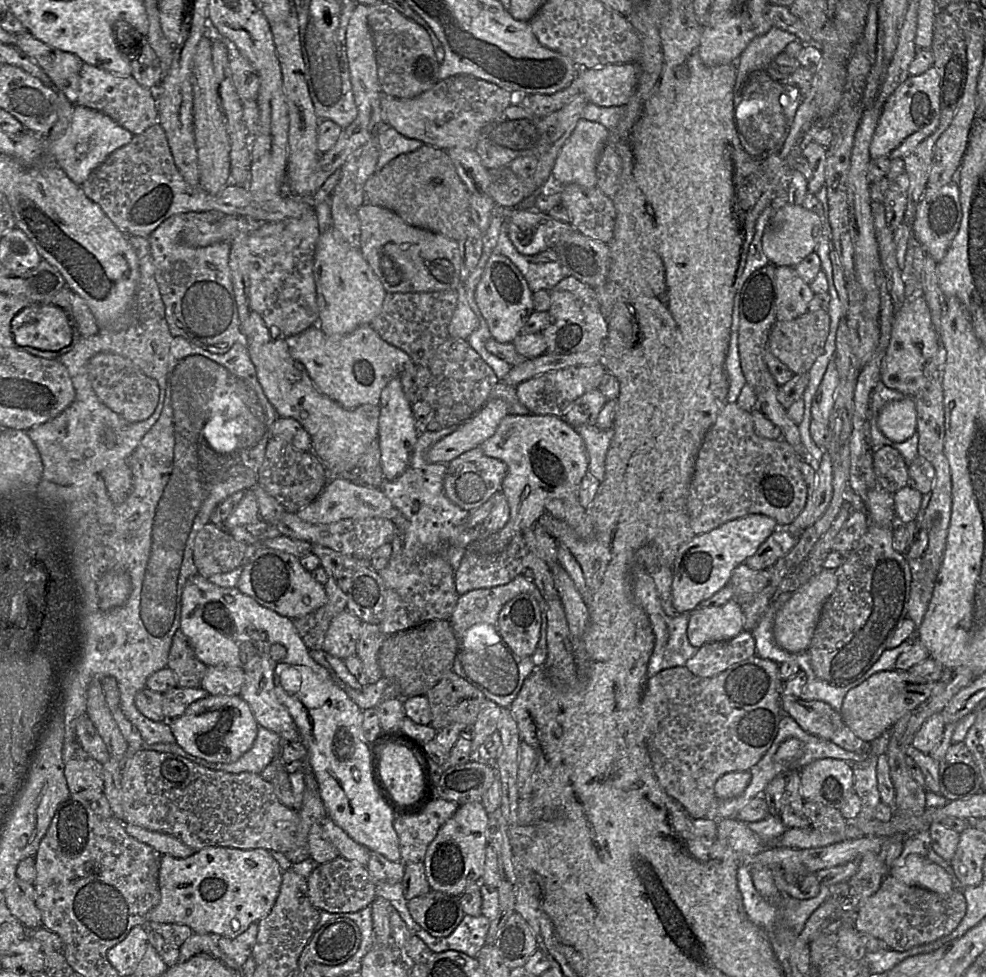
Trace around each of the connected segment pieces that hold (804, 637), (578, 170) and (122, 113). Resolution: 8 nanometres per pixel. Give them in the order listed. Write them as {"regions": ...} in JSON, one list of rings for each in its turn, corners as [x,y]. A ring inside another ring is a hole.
{"regions":[[[[823,568],[806,584],[792,593],[791,598],[778,611],[773,627],[776,643],[784,650],[796,653],[807,651],[818,623],[822,607],[838,584],[835,569]]],[[[583,117],[580,118],[555,161],[552,170],[552,184],[554,186],[564,186],[576,183],[587,188],[595,187],[597,185],[597,162],[609,135],[610,131],[602,124],[586,120]]],[[[84,63],[79,73],[79,95],[75,105],[99,111],[133,135],[138,135],[158,120],[155,90],[142,87],[132,75],[122,76]]]]}

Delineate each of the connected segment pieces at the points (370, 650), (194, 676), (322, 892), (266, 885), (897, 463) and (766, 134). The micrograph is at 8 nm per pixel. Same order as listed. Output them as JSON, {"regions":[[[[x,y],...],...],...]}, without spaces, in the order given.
{"regions":[[[[362,622],[356,655],[362,662],[368,684],[374,684],[383,677],[378,654],[386,638],[380,625]]],[[[180,629],[172,638],[167,667],[175,674],[178,687],[197,688],[201,686],[207,666],[196,657],[188,639]]],[[[342,856],[318,864],[307,877],[307,887],[312,905],[330,913],[357,912],[370,906],[377,896],[376,882],[367,867]]],[[[212,846],[205,847],[195,851],[192,855],[186,858],[174,858],[171,855],[161,855],[160,868],[159,868],[159,890],[160,890],[160,901],[159,903],[149,912],[148,922],[157,923],[179,923],[189,926],[194,933],[198,934],[211,934],[217,937],[229,937],[234,938],[247,930],[252,922],[258,922],[269,914],[272,907],[275,904],[277,896],[279,894],[282,874],[278,862],[274,859],[271,853],[263,848],[256,849],[239,849],[233,847],[220,847]]],[[[891,445],[875,447],[873,467],[878,483],[891,493],[908,484],[908,464],[901,453]]],[[[772,27],[765,34],[754,38],[742,52],[737,64],[734,87],[734,118],[743,149],[755,160],[762,162],[785,143],[802,95],[790,75],[778,73],[773,68],[774,59],[784,53],[786,46],[799,40],[794,34]]]]}

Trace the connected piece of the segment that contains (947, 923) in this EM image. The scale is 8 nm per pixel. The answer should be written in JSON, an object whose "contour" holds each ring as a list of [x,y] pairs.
{"contour":[[[887,875],[880,888],[857,913],[854,927],[861,934],[869,934],[884,941],[889,949],[903,952],[949,935],[965,916],[966,909],[960,889],[940,894],[904,884]]]}

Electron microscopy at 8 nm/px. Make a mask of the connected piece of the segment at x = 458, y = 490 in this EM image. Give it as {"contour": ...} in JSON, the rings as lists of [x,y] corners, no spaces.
{"contour":[[[480,447],[463,453],[447,464],[444,491],[454,504],[466,511],[473,511],[493,495],[502,491],[502,482],[507,474],[507,465],[499,459],[484,454]]]}

